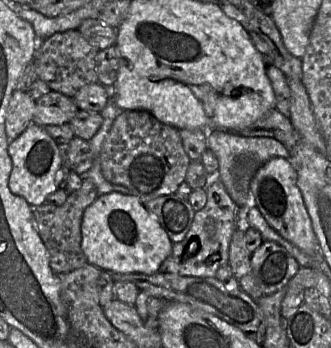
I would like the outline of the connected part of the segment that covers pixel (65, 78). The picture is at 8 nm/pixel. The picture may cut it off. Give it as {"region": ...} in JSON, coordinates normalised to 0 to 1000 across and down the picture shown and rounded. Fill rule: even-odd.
{"region":[[[236,86],[166,95],[118,118],[103,164],[112,218],[157,261],[221,282],[248,250],[296,236],[290,158],[299,141],[275,129]]]}

